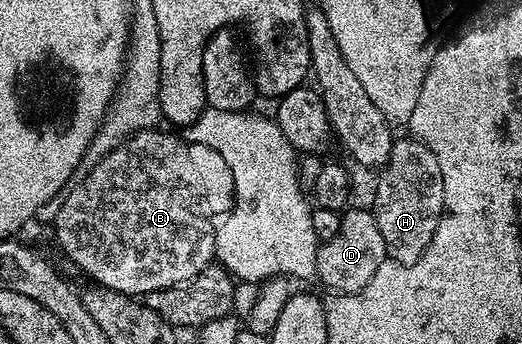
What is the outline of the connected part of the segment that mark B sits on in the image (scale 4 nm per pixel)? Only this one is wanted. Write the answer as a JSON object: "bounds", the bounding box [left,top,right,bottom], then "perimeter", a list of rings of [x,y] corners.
{"bounds":[55,131,233,298],"perimeter":[[[161,131],[136,132],[120,148],[116,148],[111,154],[107,154],[107,158],[103,158],[99,162],[99,166],[95,166],[95,170],[88,172],[81,182],[72,185],[64,193],[64,200],[55,223],[58,238],[63,243],[69,244],[70,258],[91,279],[97,280],[93,282],[96,282],[102,288],[109,289],[110,292],[122,292],[134,298],[144,298],[148,292],[170,288],[176,284],[185,284],[191,278],[199,275],[207,265],[214,263],[218,229],[215,221],[224,217],[230,211],[231,197],[233,196],[233,175],[227,166],[227,162],[223,162],[223,154],[219,154],[202,144],[190,144],[184,138],[176,140],[175,137],[168,136],[167,133]]]}

